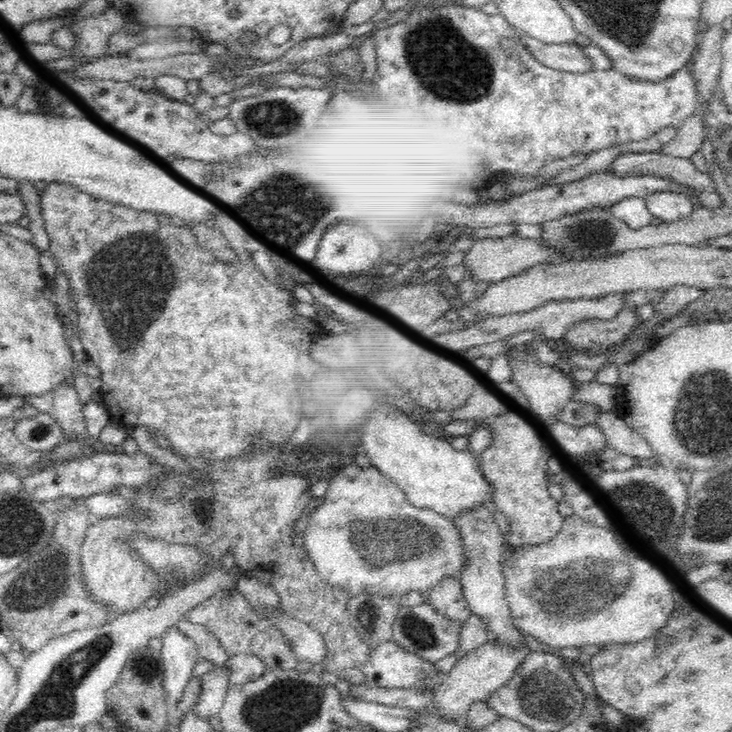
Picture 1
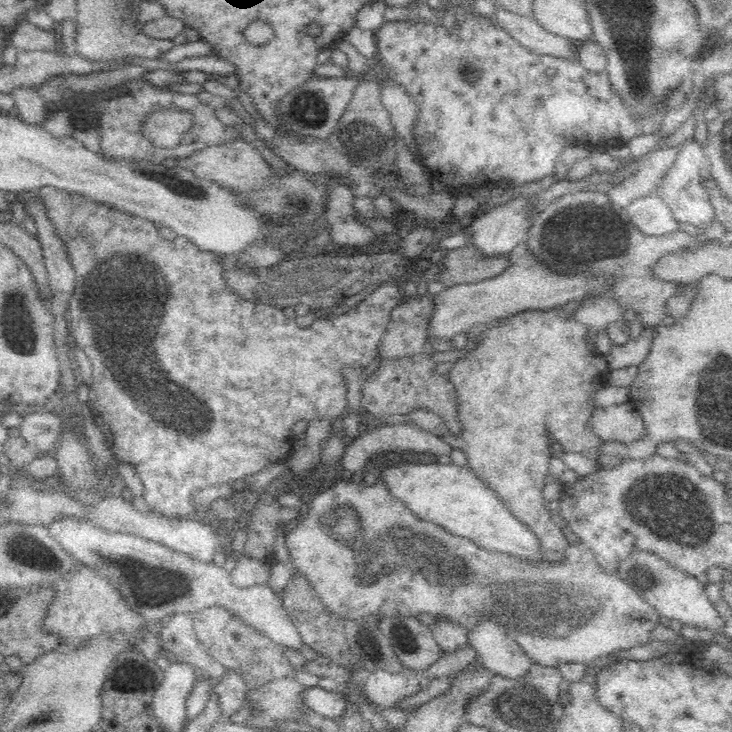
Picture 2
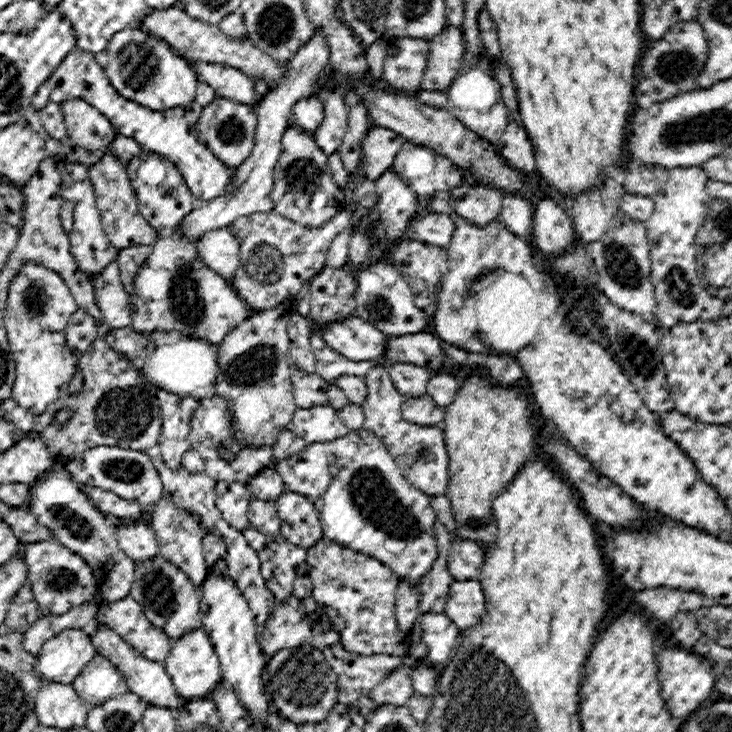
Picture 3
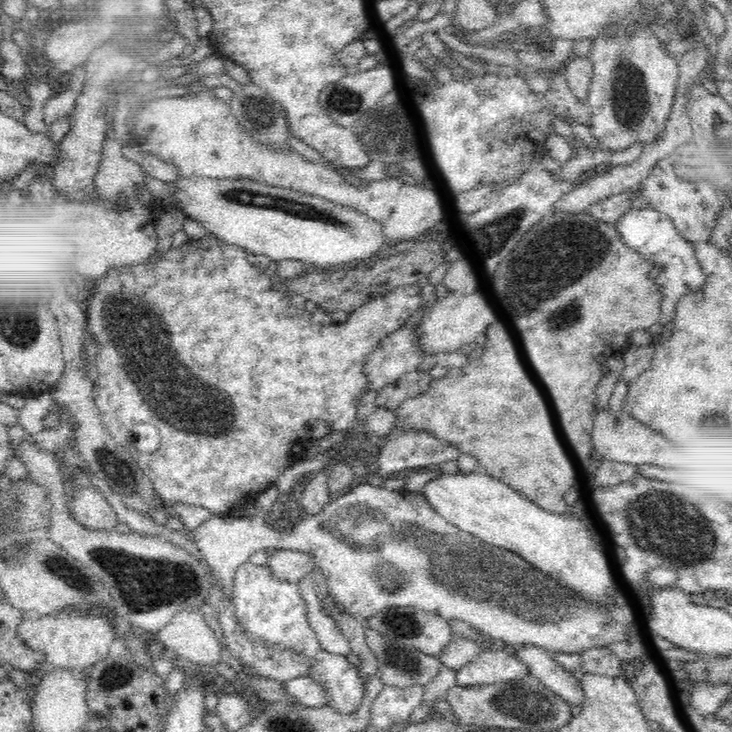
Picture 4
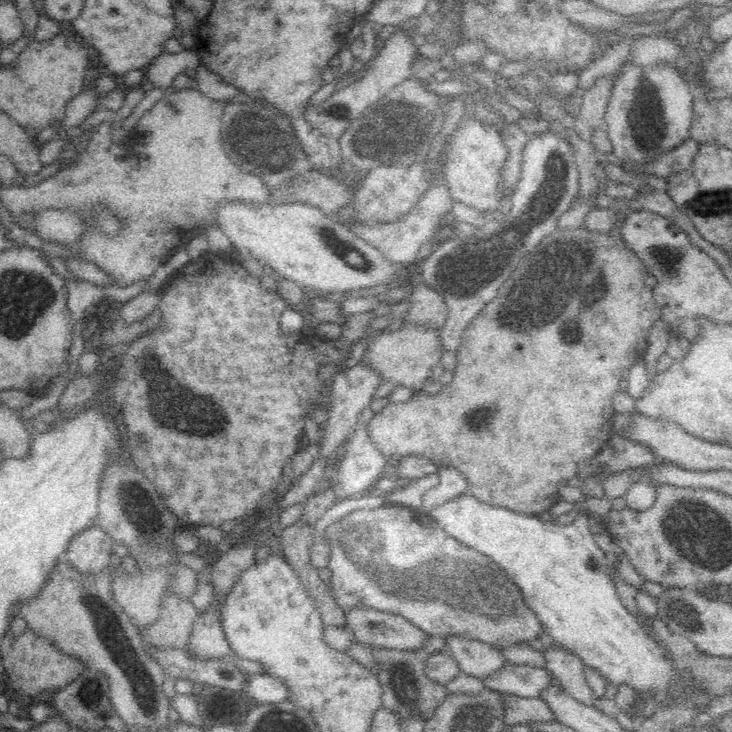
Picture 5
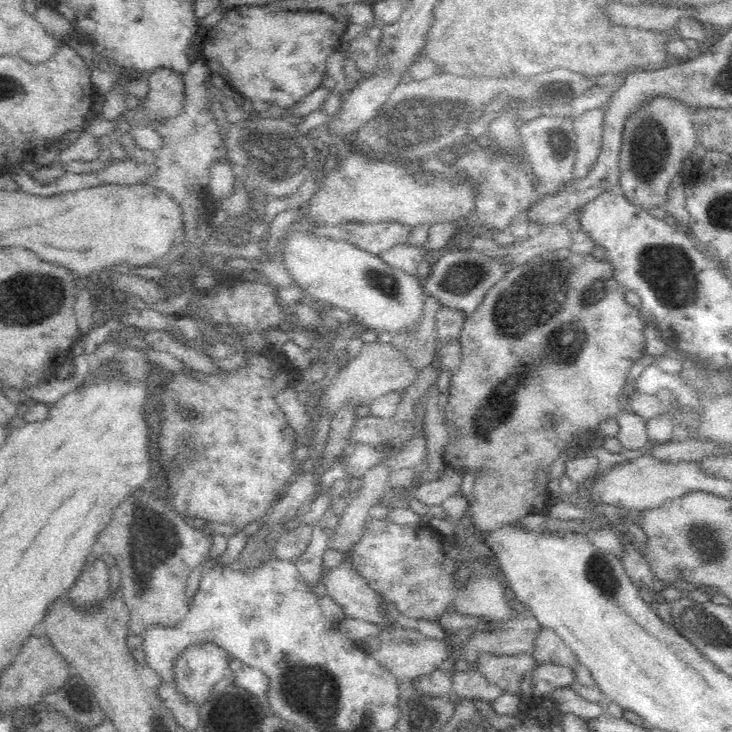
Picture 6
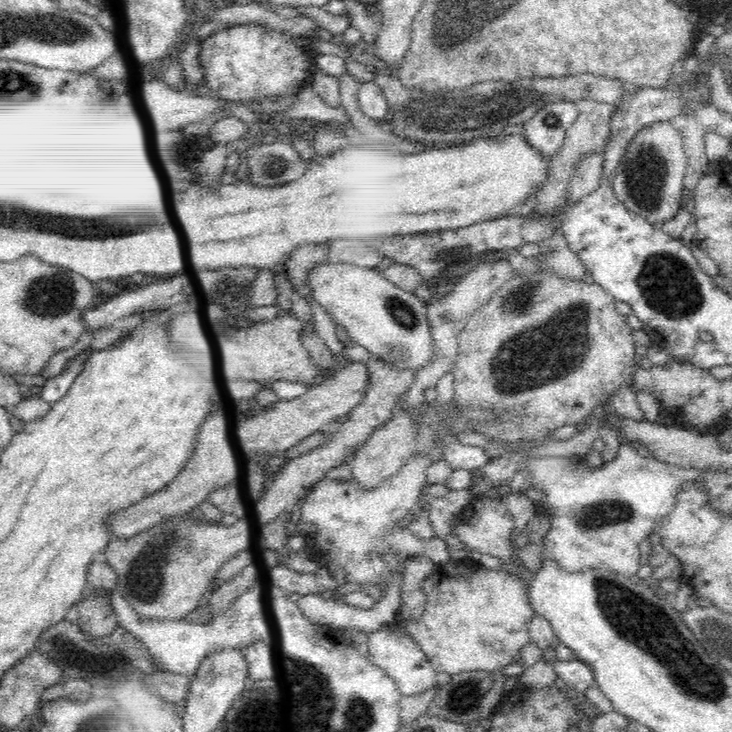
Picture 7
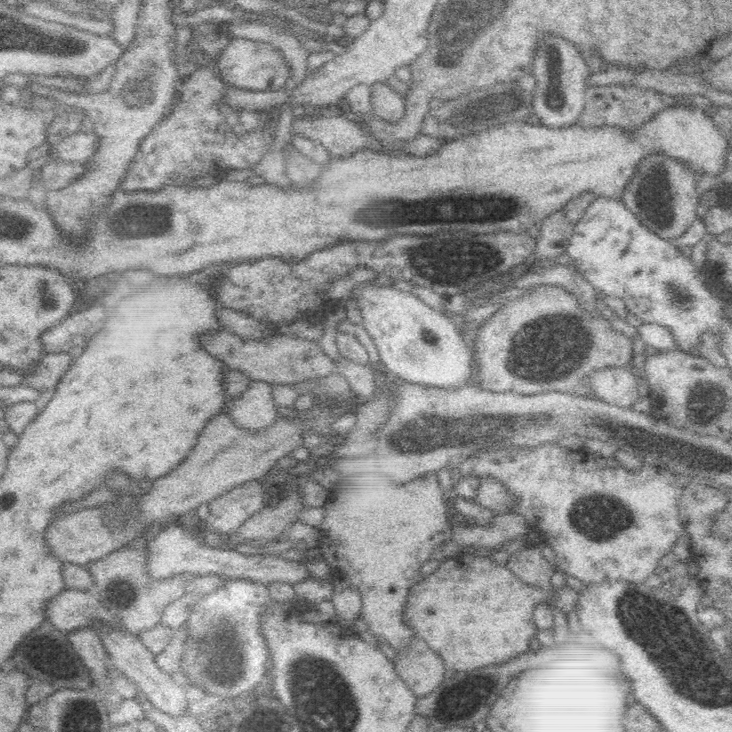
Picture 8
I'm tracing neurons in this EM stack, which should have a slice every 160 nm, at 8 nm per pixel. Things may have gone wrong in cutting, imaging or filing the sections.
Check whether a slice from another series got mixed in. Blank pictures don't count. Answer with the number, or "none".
3

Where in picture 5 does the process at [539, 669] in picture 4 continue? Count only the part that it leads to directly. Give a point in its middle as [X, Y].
[588, 722]

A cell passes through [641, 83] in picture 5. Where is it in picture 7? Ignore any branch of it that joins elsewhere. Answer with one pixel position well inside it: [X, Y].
[649, 182]

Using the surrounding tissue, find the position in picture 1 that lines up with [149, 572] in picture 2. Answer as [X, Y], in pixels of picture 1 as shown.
[154, 565]

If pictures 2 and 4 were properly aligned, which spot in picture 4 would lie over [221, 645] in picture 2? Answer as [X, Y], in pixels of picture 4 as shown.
[228, 642]

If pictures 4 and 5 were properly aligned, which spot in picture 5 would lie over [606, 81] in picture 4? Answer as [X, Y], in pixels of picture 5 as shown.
[621, 74]

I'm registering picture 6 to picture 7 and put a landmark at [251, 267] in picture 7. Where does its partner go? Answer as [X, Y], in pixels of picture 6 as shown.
[267, 264]

